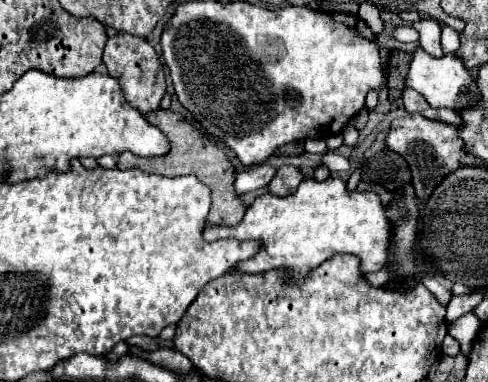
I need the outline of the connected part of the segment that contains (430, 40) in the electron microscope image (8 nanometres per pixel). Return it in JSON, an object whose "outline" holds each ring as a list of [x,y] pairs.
{"outline":[[[422,19],[418,23],[412,25],[418,33],[420,33],[420,45],[426,53],[440,57],[442,49],[440,49],[440,25],[434,19]]]}

